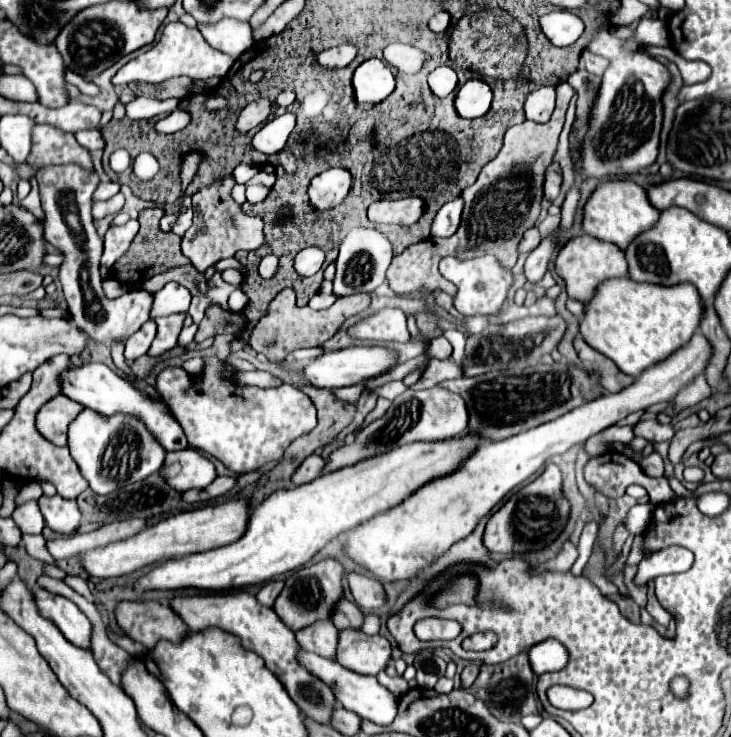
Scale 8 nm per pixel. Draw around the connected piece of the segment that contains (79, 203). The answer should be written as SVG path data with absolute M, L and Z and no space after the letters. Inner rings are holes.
M77 163L47 165L43 169L37 169L37 181L41 189L41 205L45 211L45 237L65 255L59 281L65 291L69 311L71 315L75 315L75 325L83 329L95 343L113 343L117 339L127 339L145 321L149 321L153 293L145 289L131 289L117 299L107 299L101 291L97 265L103 253L103 239L97 235L91 217L91 195L99 185L97 171L81 167ZM69 215L75 215L75 223L69 221Z

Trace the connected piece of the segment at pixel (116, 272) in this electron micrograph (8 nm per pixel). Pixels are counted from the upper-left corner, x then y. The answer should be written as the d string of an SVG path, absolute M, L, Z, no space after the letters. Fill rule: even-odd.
M143 211L139 215L140 229L136 237L129 247L129 251L125 253L125 257L119 261L119 265L115 269L111 269L111 277L117 281L123 281L125 285L135 285L137 281L143 283L149 277L153 277L153 273L161 273L169 267L177 267L183 265L183 253L179 249L181 237L177 237L175 233L163 233L159 229L159 221L163 217L163 211Z

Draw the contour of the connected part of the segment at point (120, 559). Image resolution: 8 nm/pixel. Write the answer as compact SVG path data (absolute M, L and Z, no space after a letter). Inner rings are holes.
M227 501L223 505L205 505L189 511L173 513L161 519L155 525L143 527L135 537L127 537L123 541L113 541L103 547L95 547L79 555L79 563L83 571L91 577L119 577L143 569L145 565L153 565L161 559L183 557L187 553L201 553L203 549L215 549L215 545L227 545L243 535L247 523L247 501Z

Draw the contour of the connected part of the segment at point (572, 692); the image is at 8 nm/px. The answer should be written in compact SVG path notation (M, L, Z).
M555 685L549 689L549 701L553 707L559 709L567 709L567 711L575 711L575 709L583 709L589 707L593 703L593 695L587 691L579 691L573 687L563 687L563 685Z

